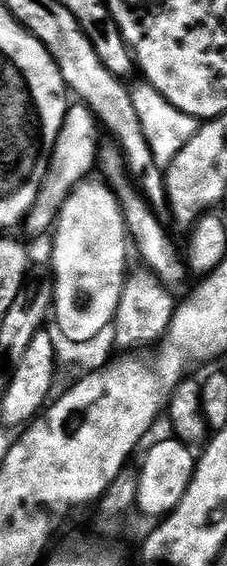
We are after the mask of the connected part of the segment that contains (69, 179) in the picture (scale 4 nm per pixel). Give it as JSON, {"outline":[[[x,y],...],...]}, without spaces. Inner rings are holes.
{"outline":[[[70,105],[67,109],[66,120],[62,124],[61,134],[54,144],[51,155],[51,168],[43,180],[42,188],[38,192],[37,200],[28,212],[23,228],[31,236],[47,235],[52,231],[54,224],[59,219],[60,210],[64,202],[72,197],[75,186],[96,167],[99,145],[97,146],[97,130],[99,126],[90,107]]]}

